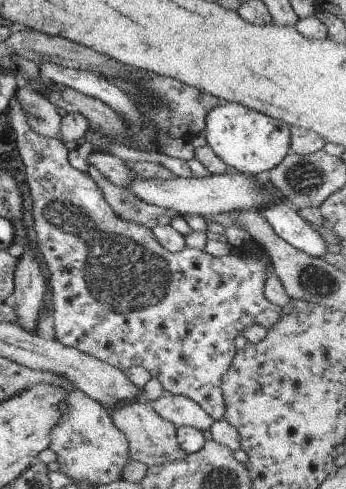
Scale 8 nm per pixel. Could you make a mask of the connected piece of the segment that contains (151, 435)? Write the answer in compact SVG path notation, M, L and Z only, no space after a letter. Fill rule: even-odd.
M131 400L109 411L114 426L126 436L126 440L129 442L129 454L132 460L143 462L146 466L151 467L186 458L186 450L183 450L182 446L178 444L177 427L164 418L160 418L160 414L154 410L153 406L150 406L150 401Z

